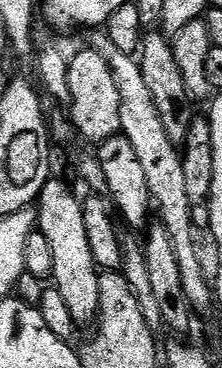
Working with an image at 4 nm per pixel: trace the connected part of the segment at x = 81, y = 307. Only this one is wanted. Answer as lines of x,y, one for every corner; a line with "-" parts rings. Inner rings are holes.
58,176
47,179
46,184
41,188
37,199
37,229
49,240
53,252
53,288
61,292
65,305
69,307
69,313
77,324
83,322
94,323
99,313
99,275
101,273
93,260
93,252
89,248
89,235
85,233
85,212
83,202
75,199
75,194
62,182

